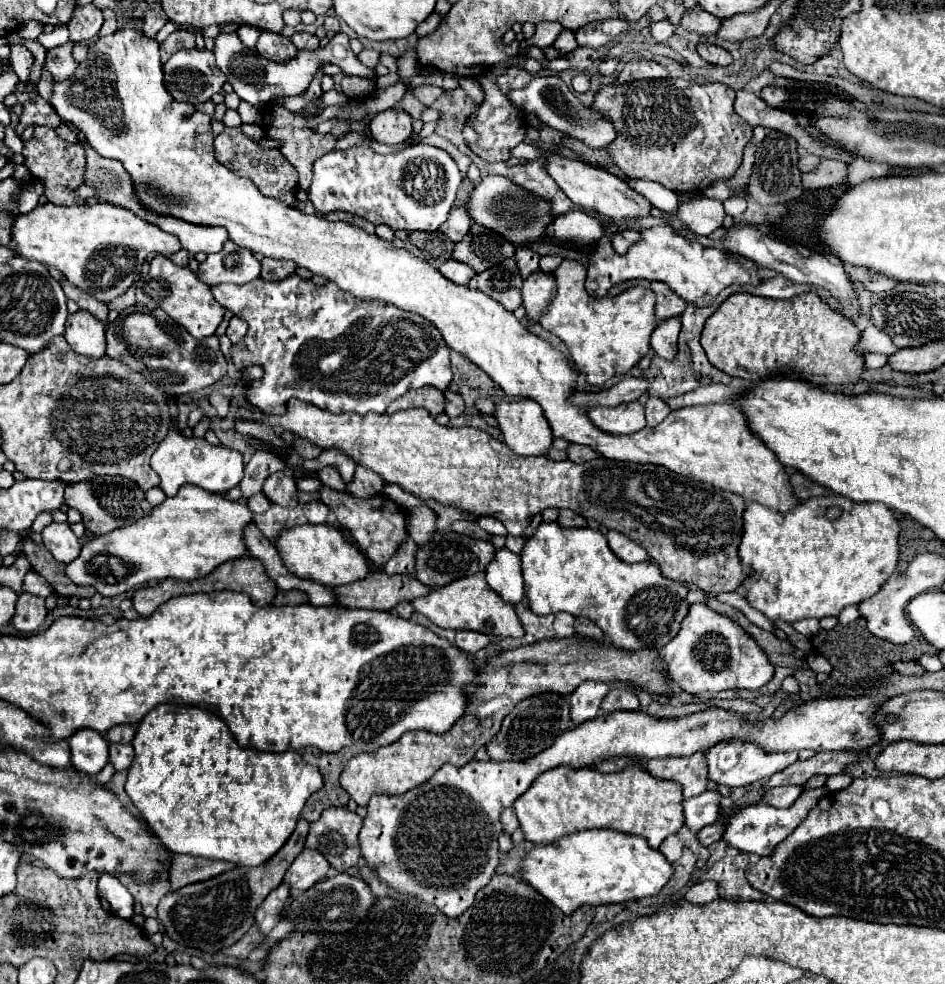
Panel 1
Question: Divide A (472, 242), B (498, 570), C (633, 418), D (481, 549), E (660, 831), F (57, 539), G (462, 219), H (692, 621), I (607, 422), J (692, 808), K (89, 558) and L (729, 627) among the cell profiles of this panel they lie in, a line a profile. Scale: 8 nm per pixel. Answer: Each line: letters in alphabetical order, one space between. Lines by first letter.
A
B
C I
D
E
F
G
H L
J
K

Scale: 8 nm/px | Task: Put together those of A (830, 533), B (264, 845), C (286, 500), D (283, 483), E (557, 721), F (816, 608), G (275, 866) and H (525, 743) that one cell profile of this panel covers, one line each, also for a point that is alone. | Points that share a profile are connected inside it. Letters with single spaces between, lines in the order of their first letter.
A F
B
C D
E H
G

